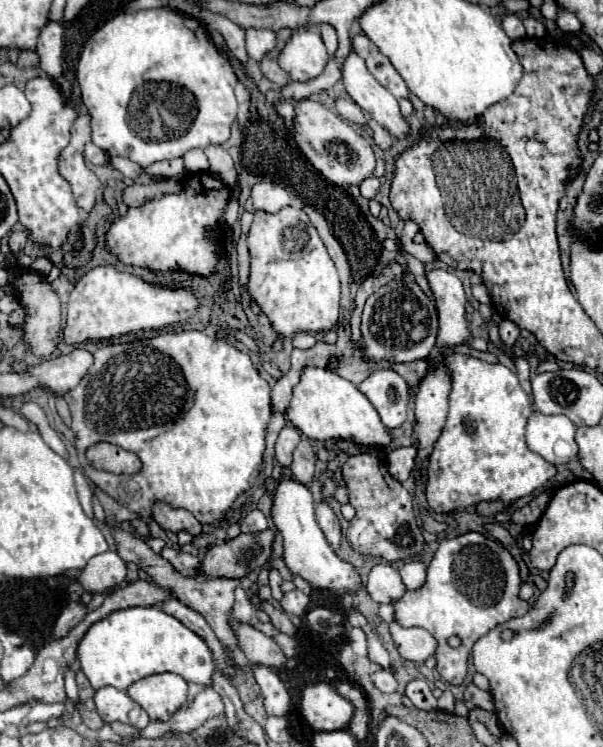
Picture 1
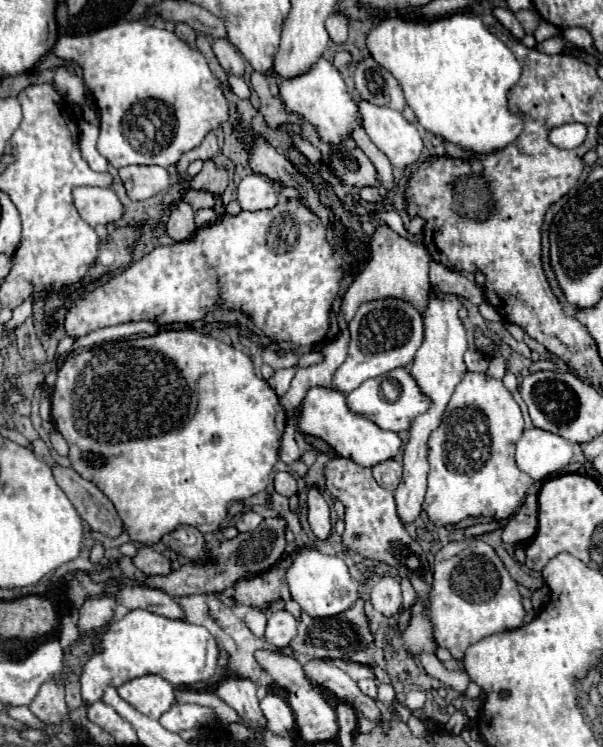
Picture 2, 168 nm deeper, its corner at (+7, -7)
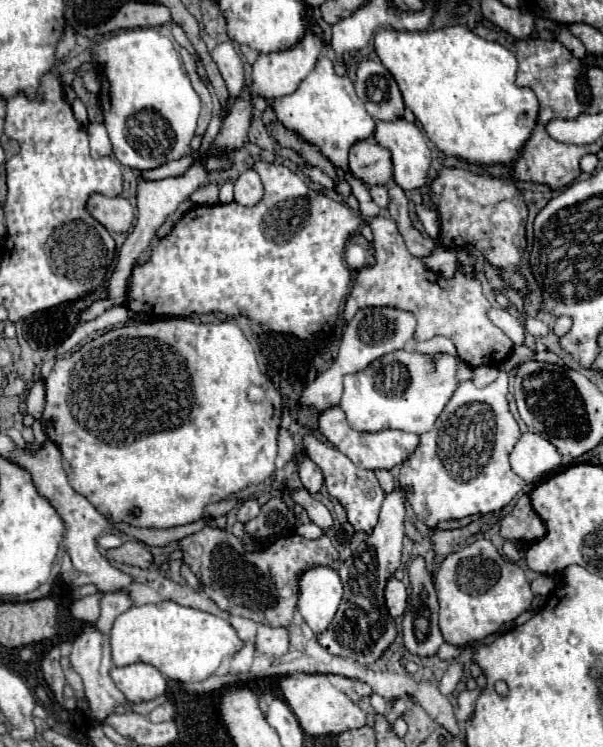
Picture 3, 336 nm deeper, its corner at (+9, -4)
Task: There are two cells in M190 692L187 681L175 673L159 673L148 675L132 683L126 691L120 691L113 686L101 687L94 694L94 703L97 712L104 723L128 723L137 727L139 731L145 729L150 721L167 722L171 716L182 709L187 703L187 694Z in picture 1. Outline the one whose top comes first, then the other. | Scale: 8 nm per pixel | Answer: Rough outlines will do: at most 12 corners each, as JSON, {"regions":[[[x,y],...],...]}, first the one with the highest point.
{"regions":[[[159,673],[126,692],[150,721],[167,722],[187,703],[180,675]],[[101,687],[94,703],[104,723],[149,725],[147,712],[126,691]]]}

